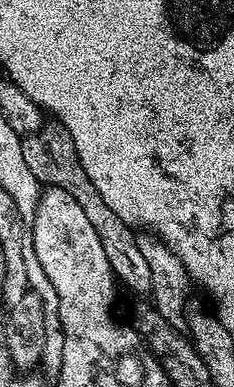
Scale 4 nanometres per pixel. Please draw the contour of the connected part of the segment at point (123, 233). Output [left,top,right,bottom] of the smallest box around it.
[21,123,151,295]

